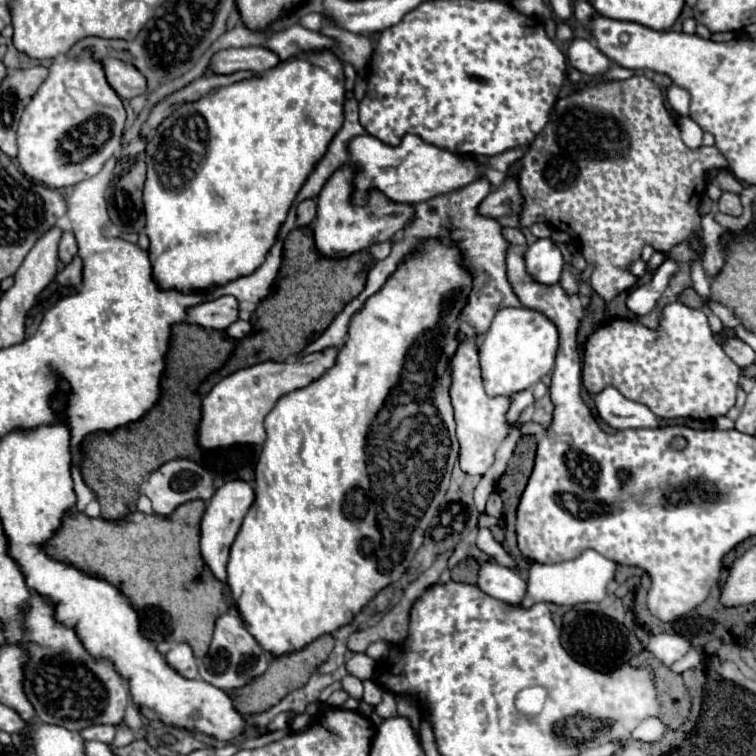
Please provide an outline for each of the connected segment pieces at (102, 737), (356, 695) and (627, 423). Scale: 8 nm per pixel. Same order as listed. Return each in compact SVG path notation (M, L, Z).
M90 725L90 727L80 731L82 739L86 739L86 741L100 741L100 743L106 743L106 745L112 743L114 733L116 731L114 731L112 725Z
M346 675L342 679L342 689L348 693L348 697L356 699L356 701L362 701L362 681L352 677L352 675Z
M606 387L594 397L594 405L602 421L614 429L658 427L656 415L642 403L626 399L618 389Z

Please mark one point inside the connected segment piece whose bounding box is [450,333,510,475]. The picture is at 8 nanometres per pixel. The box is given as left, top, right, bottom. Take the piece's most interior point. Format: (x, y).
(481, 426)

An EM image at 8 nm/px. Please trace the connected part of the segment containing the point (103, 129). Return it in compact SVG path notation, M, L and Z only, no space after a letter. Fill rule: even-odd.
M84 49L78 57L74 59L58 59L52 61L48 67L48 77L46 81L38 87L36 95L24 109L18 129L16 129L16 143L18 143L18 165L22 171L32 177L34 181L52 187L52 189L62 189L76 185L84 179L94 177L100 173L104 163L114 157L122 145L122 133L124 133L124 123L126 123L126 111L122 105L122 99L118 93L110 87L106 81L104 67L100 59L92 55L90 49Z

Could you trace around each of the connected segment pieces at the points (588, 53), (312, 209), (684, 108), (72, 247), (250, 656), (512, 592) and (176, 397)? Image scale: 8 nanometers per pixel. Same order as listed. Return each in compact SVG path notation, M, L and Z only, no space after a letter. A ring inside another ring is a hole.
M574 39L568 47L568 63L586 75L604 73L610 67L610 59L586 39Z
M306 199L298 205L296 211L296 219L298 219L298 227L310 227L312 221L316 217L316 203L312 199Z
M672 85L672 87L668 89L668 103L670 103L670 107L672 107L678 115L682 115L682 117L688 115L690 97L688 97L688 93L686 93L684 89L678 89L676 85Z
M64 231L62 235L62 241L60 241L60 261L62 265L68 265L72 261L72 257L76 255L78 247L76 247L76 239L70 231Z
M232 611L232 613L224 613L224 615L216 617L216 627L214 627L210 649L208 649L206 657L202 657L198 661L200 679L204 679L206 683L210 683L218 689L232 691L232 689L246 685L246 681L252 681L254 677L262 675L266 671L266 665L268 665L268 659L264 657L264 649L248 633L246 623L242 621L242 617L238 613Z
M496 561L482 563L478 587L490 597L506 603L520 603L526 595L526 581L516 571L506 569Z
M176 323L170 329L170 347L166 353L166 369L160 381L160 399L138 421L118 427L110 433L96 431L82 441L84 483L96 493L102 517L110 521L122 519L136 511L136 489L144 475L156 471L172 459L198 459L202 449L196 441L196 427L200 421L200 397L196 393L202 377L220 369L236 341L216 329L202 329L194 323ZM192 385L192 393L190 387ZM192 421L192 423L190 423Z

